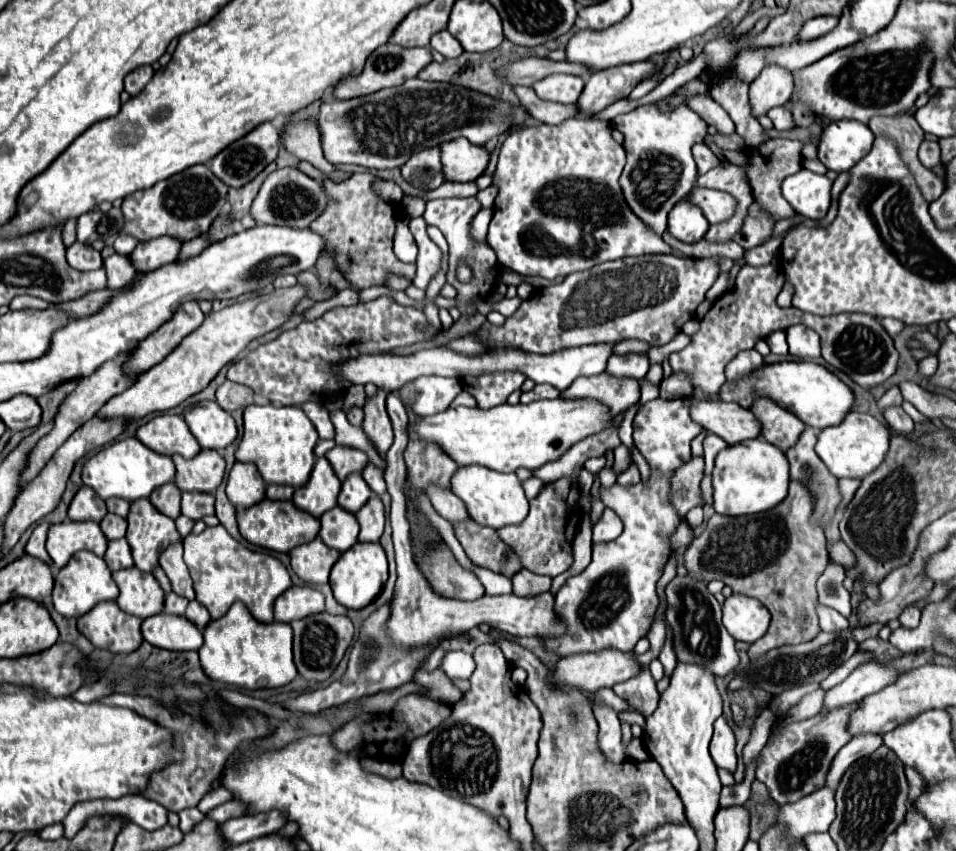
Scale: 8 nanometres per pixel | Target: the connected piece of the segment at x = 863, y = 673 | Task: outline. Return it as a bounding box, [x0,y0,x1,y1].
[824,662,900,708]

